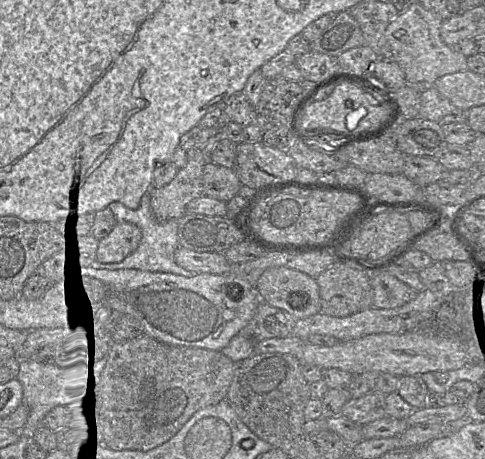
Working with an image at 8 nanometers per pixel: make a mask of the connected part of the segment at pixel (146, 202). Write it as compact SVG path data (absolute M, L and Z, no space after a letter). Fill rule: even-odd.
M149 193L143 195L137 209L130 209L121 202L112 202L109 204L108 208L115 215L117 222L128 222L138 226L141 229L142 237L138 247L123 261L117 263L99 263L97 260L96 268L106 270L138 269L150 272L171 273L184 277L196 275L196 273L180 267L175 261L175 252L179 247L178 219L170 219L163 222L157 221L151 211Z

